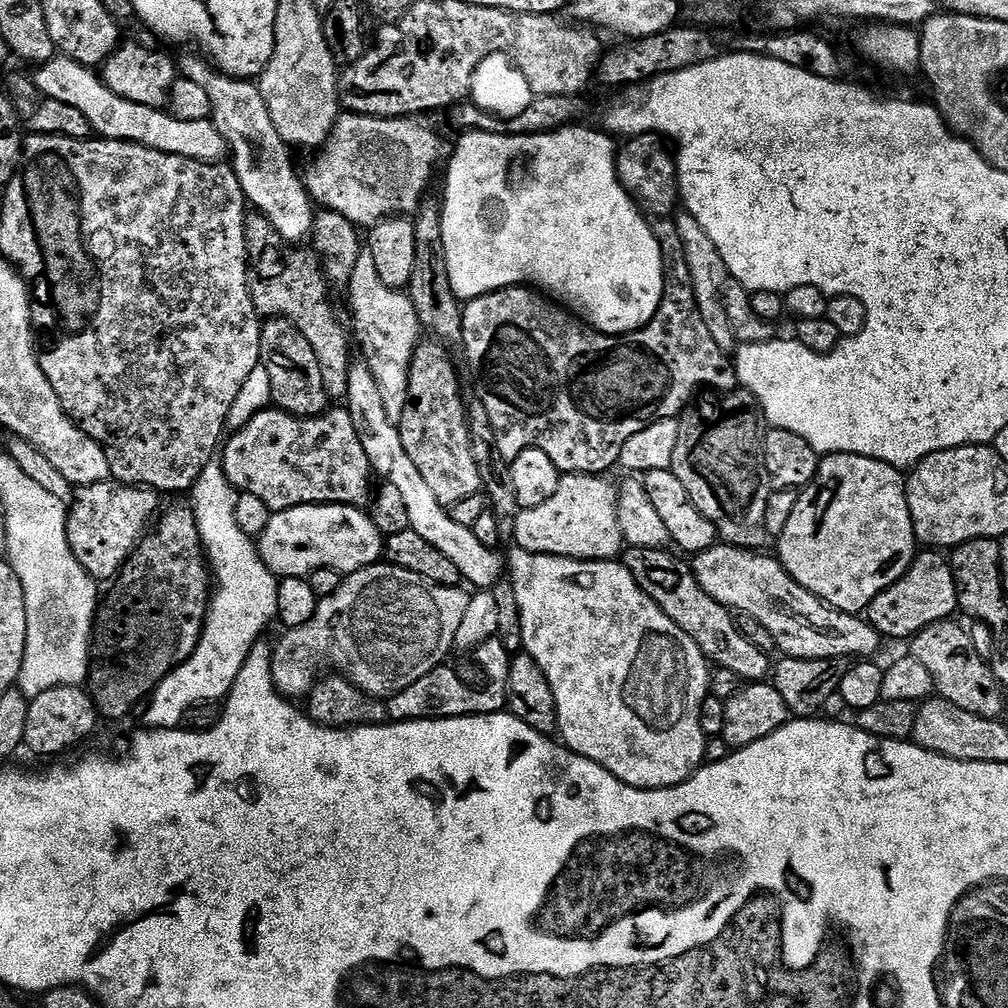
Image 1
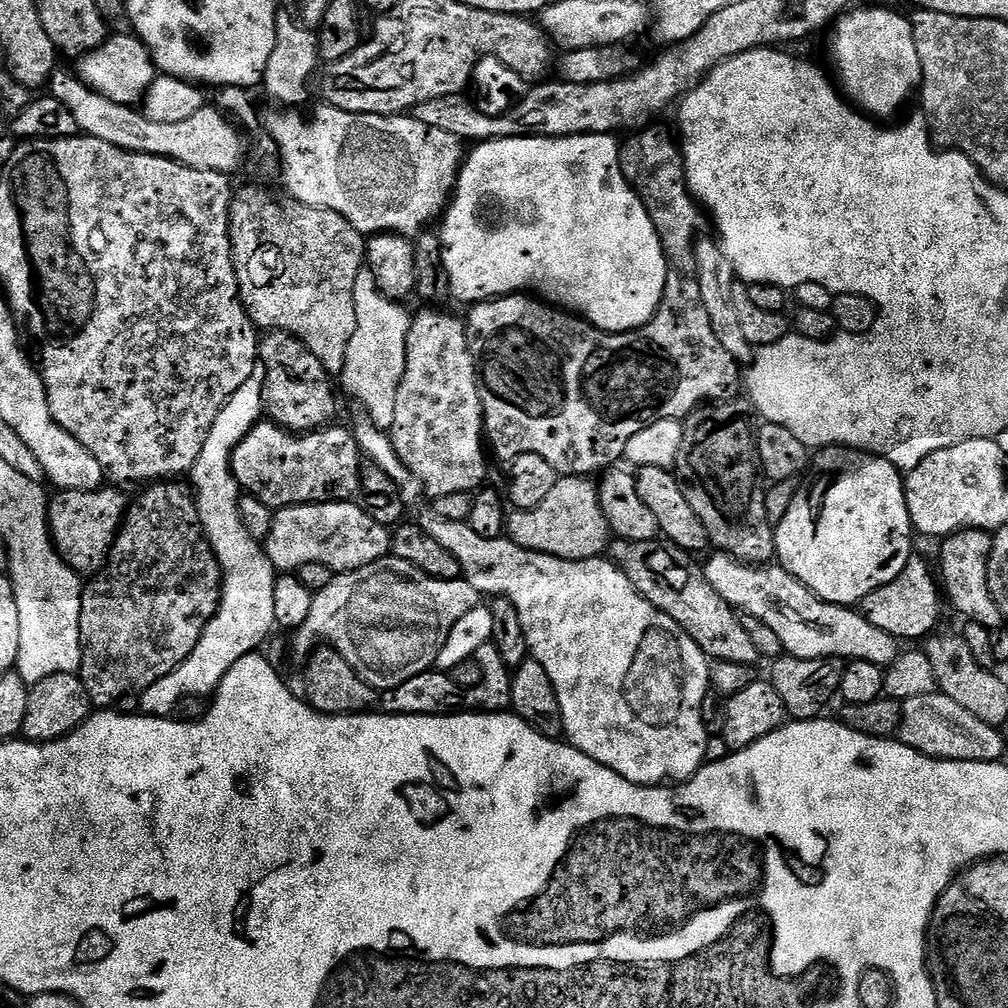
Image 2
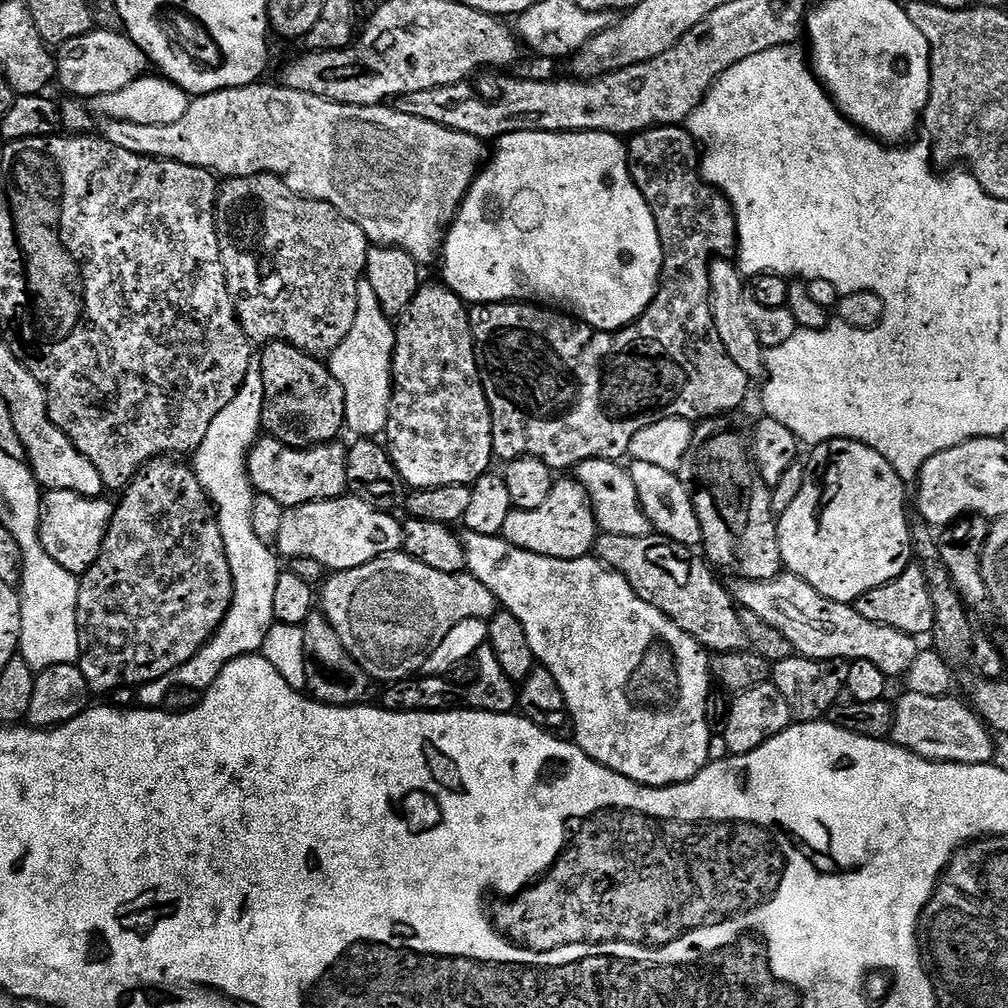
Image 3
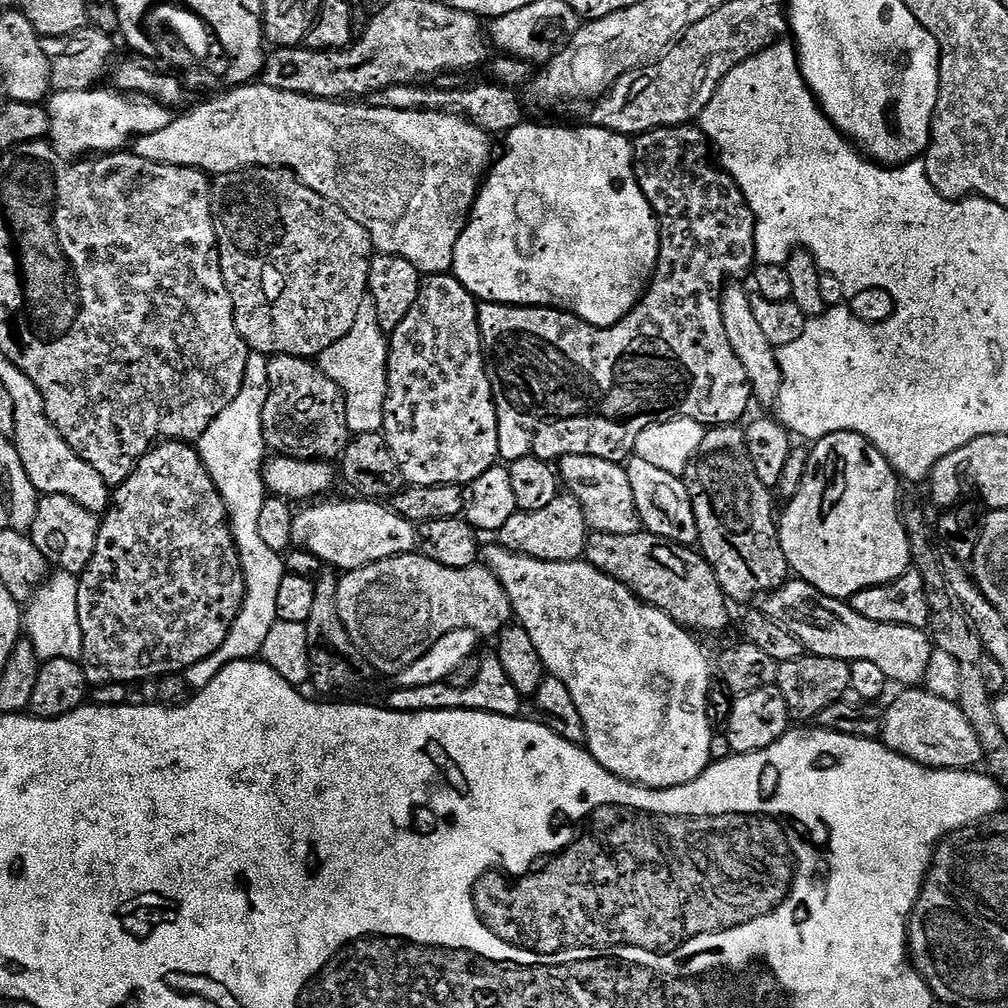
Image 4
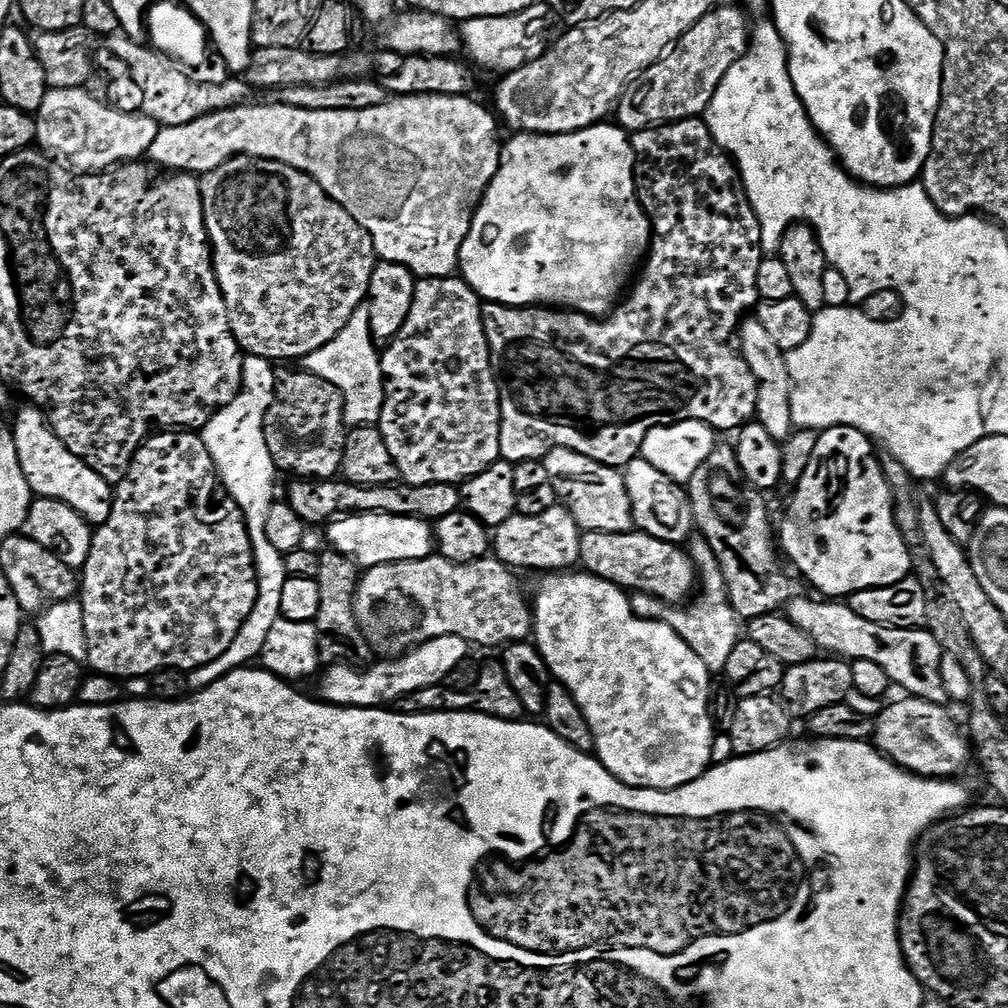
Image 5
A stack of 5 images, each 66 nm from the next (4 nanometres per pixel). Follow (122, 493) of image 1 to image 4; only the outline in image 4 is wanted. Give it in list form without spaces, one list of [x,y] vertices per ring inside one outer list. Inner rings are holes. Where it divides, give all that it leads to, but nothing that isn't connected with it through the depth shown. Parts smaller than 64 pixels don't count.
[[[62,494],[41,495],[36,505],[30,535],[34,546],[42,550],[49,565],[56,567],[57,564],[60,572],[79,574],[86,570],[90,558],[94,558],[100,521],[101,517],[97,513],[86,510],[86,506],[78,506],[74,498],[66,498]]]

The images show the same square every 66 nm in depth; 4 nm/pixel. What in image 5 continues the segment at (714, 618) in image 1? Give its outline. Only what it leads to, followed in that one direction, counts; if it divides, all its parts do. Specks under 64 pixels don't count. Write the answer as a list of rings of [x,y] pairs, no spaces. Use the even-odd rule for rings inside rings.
[[[639,530],[618,534],[583,533],[580,538],[579,567],[588,575],[616,584],[629,593],[650,594],[663,604],[673,606],[683,605],[693,595],[698,584],[696,566],[692,563],[691,555],[681,545],[662,542]]]

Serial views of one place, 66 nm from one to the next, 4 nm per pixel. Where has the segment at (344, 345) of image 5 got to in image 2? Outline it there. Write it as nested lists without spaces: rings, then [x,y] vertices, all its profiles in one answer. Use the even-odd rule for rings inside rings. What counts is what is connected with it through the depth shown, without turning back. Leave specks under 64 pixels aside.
[[[361,270],[354,278],[354,306],[356,307],[356,329],[354,338],[346,346],[346,358],[342,381],[344,388],[365,408],[367,419],[374,426],[391,429],[394,422],[394,402],[398,402],[398,386],[406,370],[406,338],[410,323],[410,312],[403,303],[386,298],[378,290],[374,274]]]

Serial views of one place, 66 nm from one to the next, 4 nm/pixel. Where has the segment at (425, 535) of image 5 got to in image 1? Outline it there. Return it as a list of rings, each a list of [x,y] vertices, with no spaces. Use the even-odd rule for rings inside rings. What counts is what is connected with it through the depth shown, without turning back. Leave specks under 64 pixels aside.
[[[303,504],[287,508],[285,512],[273,512],[266,530],[258,537],[260,561],[278,578],[302,576],[307,578],[319,568],[333,568],[342,574],[357,572],[371,564],[381,563],[385,537],[369,518],[367,511],[350,504]]]

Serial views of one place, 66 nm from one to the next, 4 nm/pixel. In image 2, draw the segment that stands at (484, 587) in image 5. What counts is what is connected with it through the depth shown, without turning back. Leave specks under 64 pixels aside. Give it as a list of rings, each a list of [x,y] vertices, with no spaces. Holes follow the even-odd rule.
[[[389,554],[353,572],[333,575],[330,586],[313,595],[310,618],[306,618],[301,628],[295,629],[296,641],[292,648],[301,658],[311,656],[317,642],[336,649],[370,687],[383,694],[394,686],[402,686],[406,678],[429,671],[435,665],[454,622],[458,622],[458,618],[464,617],[471,608],[477,607],[481,600],[481,593],[470,586],[468,580],[439,580],[426,575],[410,562],[402,562]]]

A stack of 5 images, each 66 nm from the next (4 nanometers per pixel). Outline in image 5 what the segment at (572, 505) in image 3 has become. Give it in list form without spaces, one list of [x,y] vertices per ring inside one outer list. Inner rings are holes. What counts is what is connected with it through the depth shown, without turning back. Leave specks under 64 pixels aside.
[[[563,506],[546,510],[546,514],[533,516],[515,515],[506,518],[494,529],[492,548],[495,559],[501,560],[513,570],[529,568],[539,574],[560,574],[565,570],[572,570],[580,562],[580,527],[574,518]]]

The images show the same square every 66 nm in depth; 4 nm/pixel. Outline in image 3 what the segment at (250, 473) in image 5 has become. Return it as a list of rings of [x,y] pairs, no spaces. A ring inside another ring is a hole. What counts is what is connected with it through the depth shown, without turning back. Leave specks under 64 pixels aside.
[[[253,362],[248,367],[238,394],[234,394],[230,406],[226,406],[226,410],[222,410],[222,414],[218,414],[218,418],[210,422],[210,430],[206,430],[202,446],[198,446],[194,453],[194,471],[198,482],[202,482],[208,499],[212,501],[216,524],[220,527],[222,542],[226,546],[226,558],[230,562],[230,574],[234,578],[234,598],[228,617],[222,622],[220,629],[198,655],[190,658],[190,662],[186,662],[175,672],[175,683],[181,688],[207,690],[230,662],[234,662],[239,656],[259,653],[264,647],[266,634],[272,629],[276,619],[274,590],[278,587],[282,571],[282,565],[279,564],[281,561],[277,553],[269,545],[263,544],[258,534],[254,534],[254,526],[250,523],[256,496],[248,477],[248,454],[262,432],[263,405],[262,370],[259,363]]]

